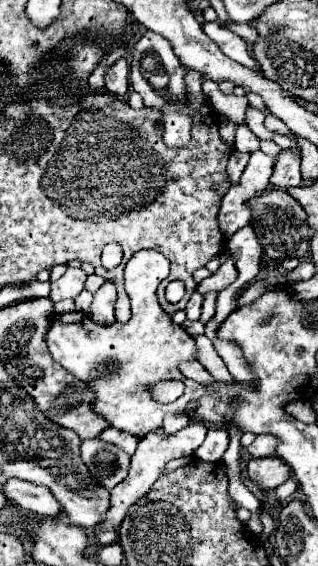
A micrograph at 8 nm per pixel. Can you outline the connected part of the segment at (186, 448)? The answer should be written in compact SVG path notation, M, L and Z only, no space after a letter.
M191 421L185 429L177 431L175 435L165 437L163 431L153 431L151 435L143 437L143 439L139 441L139 445L137 445L135 455L131 457L131 469L129 469L127 477L125 477L119 485L115 485L115 487L111 489L111 505L109 505L109 509L107 509L107 515L105 515L103 523L99 523L97 529L99 529L99 531L109 531L109 529L119 531L121 521L123 521L123 517L127 515L129 507L135 503L135 499L141 499L141 497L145 497L145 495L149 493L151 485L153 485L155 479L159 477L161 467L163 467L169 459L187 457L187 455L195 453L195 449L203 443L205 435L207 435L207 427L205 427L203 423L199 423L199 421Z

